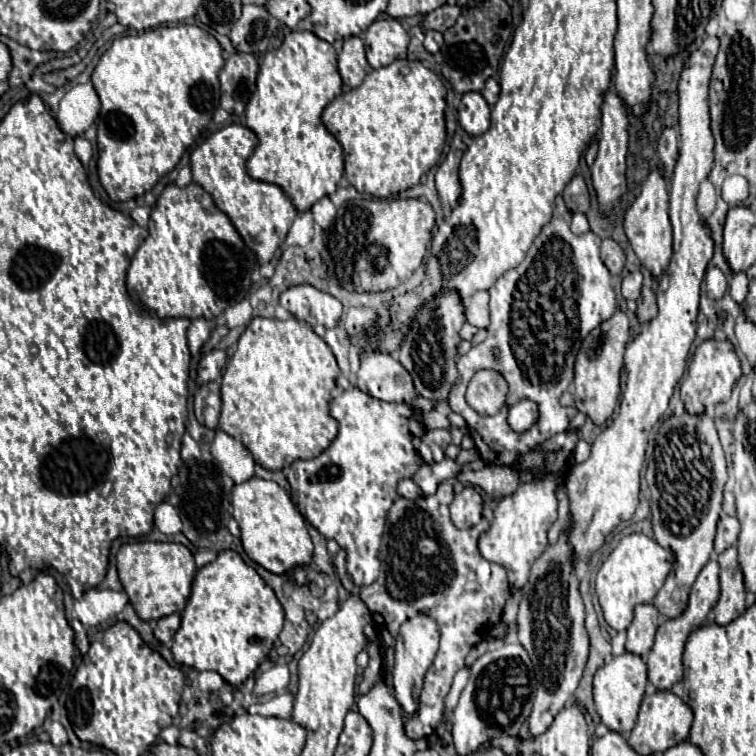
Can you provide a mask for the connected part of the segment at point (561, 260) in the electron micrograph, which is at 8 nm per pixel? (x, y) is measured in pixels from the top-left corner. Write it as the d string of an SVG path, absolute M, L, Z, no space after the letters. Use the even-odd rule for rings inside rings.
M557 197L553 217L533 241L525 261L505 273L505 277L501 277L489 289L491 323L487 327L487 339L473 347L467 355L461 355L457 361L461 379L449 395L449 407L467 421L469 435L473 437L485 463L513 467L517 465L519 455L529 453L531 447L523 445L519 433L509 427L509 407L503 407L495 417L479 415L473 407L469 407L465 401L465 389L473 373L481 369L497 369L497 373L501 373L509 385L507 405L519 399L545 403L545 411L559 415L559 431L555 419L555 431L549 427L549 437L561 433L577 415L577 409L565 409L559 403L559 397L573 381L573 365L581 341L617 309L615 293L611 289L611 275L599 257L601 239L595 233L573 235L569 223L571 213L565 207L563 197ZM493 349L499 349L499 361L493 359Z

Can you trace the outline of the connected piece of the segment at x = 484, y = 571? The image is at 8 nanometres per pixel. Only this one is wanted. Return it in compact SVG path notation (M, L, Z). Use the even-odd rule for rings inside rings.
M447 479L437 487L435 495L423 495L419 499L405 499L399 497L387 515L385 521L385 531L383 531L383 541L379 547L379 559L381 559L381 577L377 581L381 581L381 585L375 585L375 589L371 591L370 585L367 587L357 587L351 577L347 575L347 553L345 549L339 549L339 553L335 555L335 567L339 571L341 583L347 587L347 591L351 593L359 593L359 597L371 609L371 615L375 621L379 621L379 629L387 631L391 637L391 641L385 641L385 671L391 671L393 665L393 637L399 631L399 625L409 617L409 609L427 609L439 623L439 631L441 631L441 647L435 655L435 661L425 675L423 681L423 689L421 689L421 697L419 697L419 709L415 715L407 715L405 717L405 729L425 729L425 737L433 735L437 725L443 721L443 709L445 709L445 695L451 689L453 683L453 675L455 671L459 671L465 665L465 657L471 651L473 645L477 645L479 641L485 639L487 633L487 623L499 623L501 619L501 611L505 601L509 599L511 591L509 591L509 583L507 583L507 571L503 565L491 563L487 559L483 559L481 551L479 551L479 537L481 533L485 533L489 529L489 521L483 519L479 525L471 527L471 529L457 529L451 519L449 519L449 505L453 501L453 481L455 479Z

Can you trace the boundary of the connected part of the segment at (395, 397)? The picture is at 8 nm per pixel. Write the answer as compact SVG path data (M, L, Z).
M365 353L357 373L357 387L387 403L407 403L415 399L415 389L405 367L385 353Z

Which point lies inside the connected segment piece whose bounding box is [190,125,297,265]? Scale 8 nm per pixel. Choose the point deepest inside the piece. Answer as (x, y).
(260, 211)

